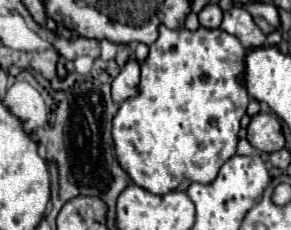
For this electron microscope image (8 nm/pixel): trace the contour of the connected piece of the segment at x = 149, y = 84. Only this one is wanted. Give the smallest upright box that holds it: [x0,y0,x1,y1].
[112,27,248,195]

